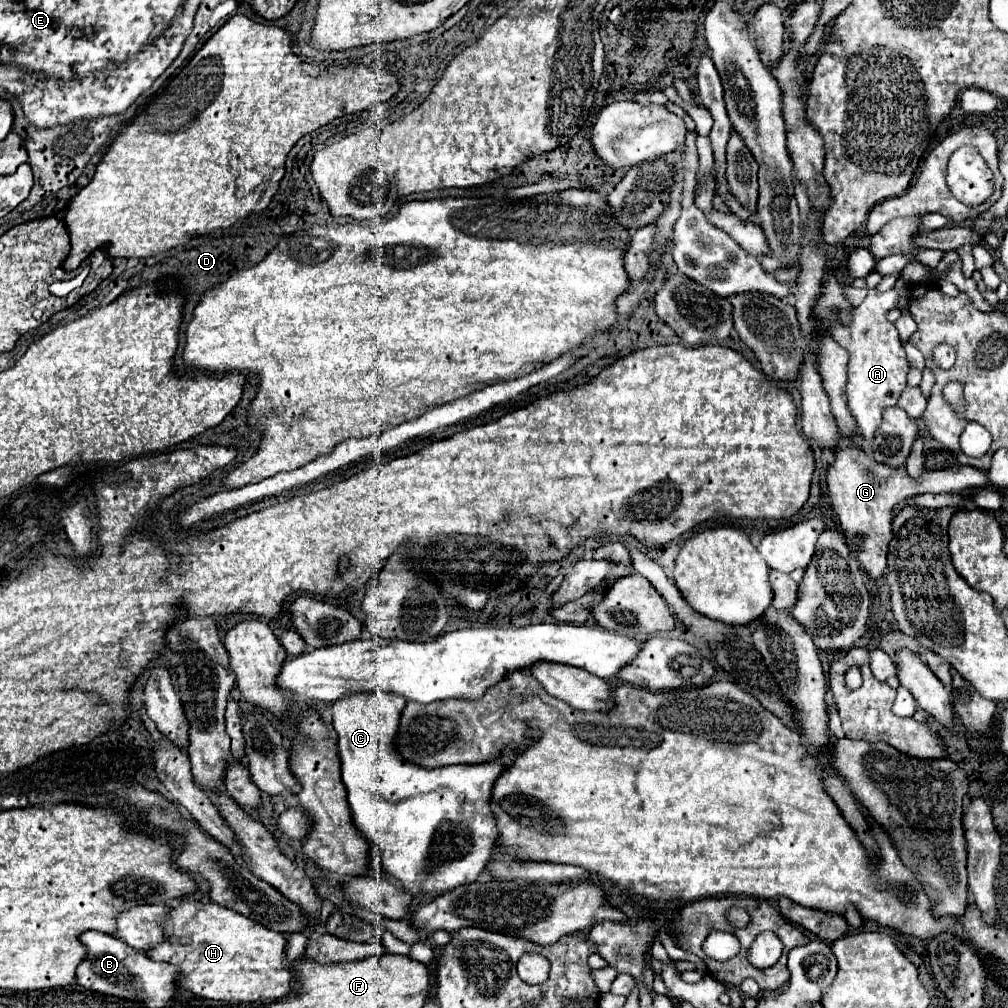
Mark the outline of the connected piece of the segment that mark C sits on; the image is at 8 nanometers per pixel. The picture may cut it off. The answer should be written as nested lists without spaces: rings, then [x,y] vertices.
[[[358,692],[358,696],[342,696],[342,700],[332,704],[332,726],[338,734],[342,782],[348,790],[352,824],[374,848],[370,850],[372,866],[378,872],[400,880],[402,890],[410,894],[442,896],[462,884],[474,882],[486,868],[492,856],[490,846],[498,838],[494,816],[488,806],[490,790],[494,778],[512,762],[512,756],[502,756],[488,764],[458,764],[440,770],[404,764],[404,760],[394,752],[394,734],[404,706],[406,700],[392,692]]]

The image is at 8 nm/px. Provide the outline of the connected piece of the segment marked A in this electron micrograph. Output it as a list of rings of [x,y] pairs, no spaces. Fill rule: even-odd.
[[[898,278],[896,286],[888,292],[868,290],[866,300],[852,310],[852,324],[842,326],[836,324],[830,334],[832,338],[848,350],[850,362],[848,362],[848,408],[858,424],[858,430],[866,444],[872,444],[874,434],[882,422],[882,410],[886,406],[894,406],[898,402],[898,396],[906,388],[906,374],[910,370],[906,354],[904,354],[904,342],[900,340],[900,334],[892,322],[888,322],[886,314],[892,308],[892,302],[898,302],[902,292],[908,292],[910,282],[904,278]]]

